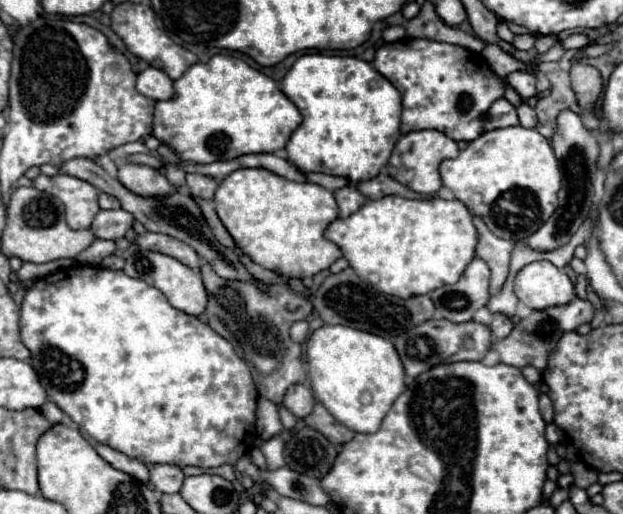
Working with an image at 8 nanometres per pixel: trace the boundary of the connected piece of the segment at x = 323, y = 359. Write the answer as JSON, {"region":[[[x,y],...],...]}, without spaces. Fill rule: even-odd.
{"region":[[[342,325],[316,329],[306,345],[308,373],[314,397],[344,425],[356,433],[374,433],[402,391],[406,373],[394,345],[374,333]]]}

